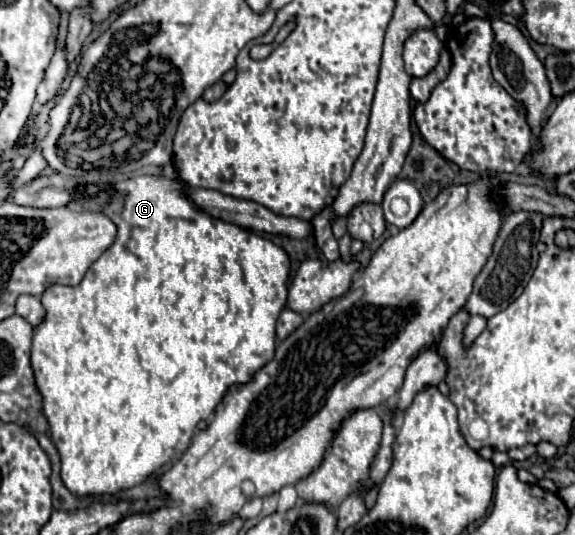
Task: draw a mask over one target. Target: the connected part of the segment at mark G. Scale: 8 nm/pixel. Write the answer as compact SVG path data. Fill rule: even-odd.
M165 166L159 176L137 176L129 180L117 180L111 186L111 192L117 196L103 210L117 224L117 238L109 250L105 250L89 268L79 286L49 286L41 302L47 310L45 322L35 328L33 346L31 346L31 368L35 372L35 386L43 398L43 416L49 422L49 436L61 458L61 480L65 488L81 496L97 494L117 494L121 490L133 488L147 480L149 474L163 468L173 456L179 456L191 444L191 438L201 420L209 420L215 412L215 406L221 402L223 394L233 384L249 382L251 374L259 366L267 364L275 352L275 324L279 312L285 308L287 300L287 276L289 276L289 258L283 248L275 246L267 237L251 234L235 224L215 220L209 214L203 214L185 194L177 182L173 166Z

